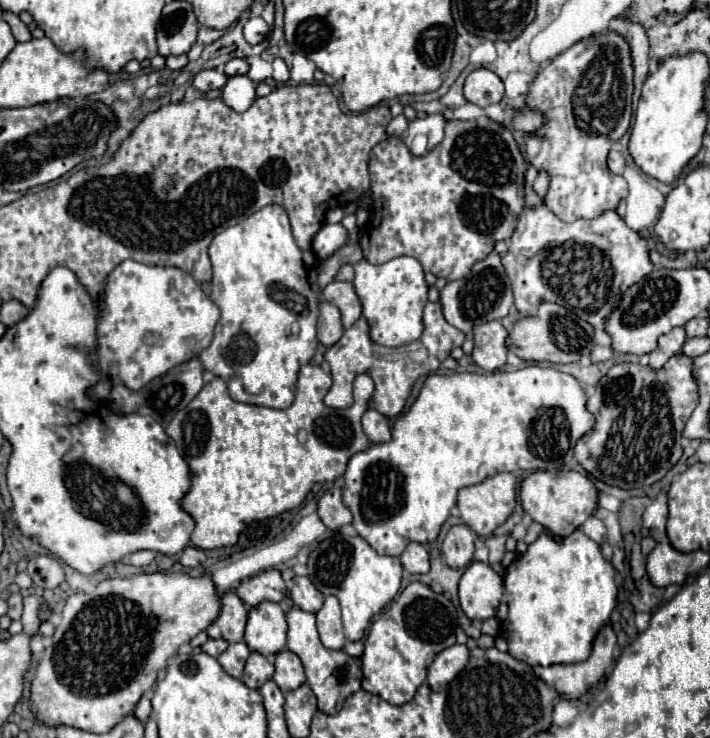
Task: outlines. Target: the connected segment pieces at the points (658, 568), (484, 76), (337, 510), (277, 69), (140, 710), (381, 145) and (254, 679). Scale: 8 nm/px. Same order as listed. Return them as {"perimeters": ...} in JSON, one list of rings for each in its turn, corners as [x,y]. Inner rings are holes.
{"perimeters":[[[[656,544],[646,558],[648,578],[654,586],[666,588],[670,584],[684,584],[688,574],[694,574],[692,554],[682,554],[670,544]]],[[[486,68],[474,70],[464,82],[464,98],[476,106],[490,106],[500,102],[504,96],[502,80]]],[[[330,488],[322,494],[322,498],[318,500],[318,510],[316,514],[320,516],[322,524],[336,532],[346,524],[352,524],[352,514],[350,510],[344,506],[342,502],[342,488]]],[[[276,58],[276,60],[272,62],[272,68],[274,68],[272,78],[274,78],[276,82],[288,82],[288,80],[290,80],[290,70],[288,70],[288,66],[286,66],[286,62],[284,62],[282,58]]],[[[142,696],[142,698],[140,698],[140,702],[136,704],[134,716],[136,716],[138,720],[146,722],[146,718],[150,716],[150,712],[152,712],[152,704],[150,704],[150,698],[148,698],[148,696]]],[[[484,116],[476,118],[476,120],[450,120],[450,122],[446,122],[444,140],[434,150],[430,150],[426,156],[420,156],[420,158],[410,154],[410,150],[406,148],[406,144],[398,136],[390,136],[386,140],[378,142],[370,152],[370,178],[372,178],[372,200],[374,200],[372,212],[370,212],[370,220],[368,220],[366,228],[362,228],[362,232],[360,232],[360,246],[362,246],[364,258],[370,264],[384,264],[384,262],[398,258],[398,256],[412,256],[422,264],[424,272],[432,272],[434,276],[442,276],[450,282],[460,280],[462,276],[466,276],[466,272],[470,272],[474,262],[482,260],[482,256],[488,256],[494,250],[494,244],[498,240],[508,240],[512,236],[516,222],[518,222],[518,216],[524,210],[524,176],[526,176],[526,170],[528,170],[528,162],[524,160],[512,132],[506,130],[504,126],[496,124],[494,120],[484,118]]],[[[250,652],[244,674],[242,674],[242,682],[252,688],[258,690],[266,680],[270,680],[274,674],[274,664],[270,658],[258,654],[258,652]]]]}

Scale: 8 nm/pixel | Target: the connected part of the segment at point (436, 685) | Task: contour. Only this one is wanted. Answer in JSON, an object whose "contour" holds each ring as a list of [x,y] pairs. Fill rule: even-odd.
{"contour":[[[454,644],[442,650],[428,668],[428,686],[434,692],[440,692],[450,680],[456,678],[458,672],[462,672],[462,668],[468,664],[468,658],[470,650],[462,644]]]}

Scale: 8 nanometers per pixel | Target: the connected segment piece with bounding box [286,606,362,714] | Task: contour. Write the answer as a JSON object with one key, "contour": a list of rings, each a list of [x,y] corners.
{"contour":[[[294,606],[292,610],[286,612],[286,620],[288,620],[288,644],[286,644],[286,648],[302,660],[304,670],[306,670],[306,682],[318,698],[318,710],[322,710],[326,714],[338,712],[342,708],[344,700],[360,690],[360,684],[362,684],[360,662],[342,650],[328,650],[322,646],[322,642],[318,638],[314,614],[304,612],[304,610]]]}

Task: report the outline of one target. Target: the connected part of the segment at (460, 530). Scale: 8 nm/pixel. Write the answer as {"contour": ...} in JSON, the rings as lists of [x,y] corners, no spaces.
{"contour":[[[464,524],[450,528],[442,542],[442,556],[450,568],[466,568],[472,562],[474,538],[476,534]]]}

